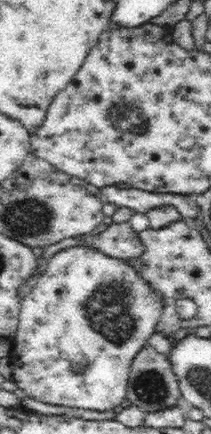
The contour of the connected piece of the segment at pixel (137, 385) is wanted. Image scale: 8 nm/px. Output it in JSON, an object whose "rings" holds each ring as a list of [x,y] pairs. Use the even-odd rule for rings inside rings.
{"rings":[[[147,344],[134,357],[126,398],[146,412],[178,403],[181,396],[173,364],[167,354],[158,353]]]}

